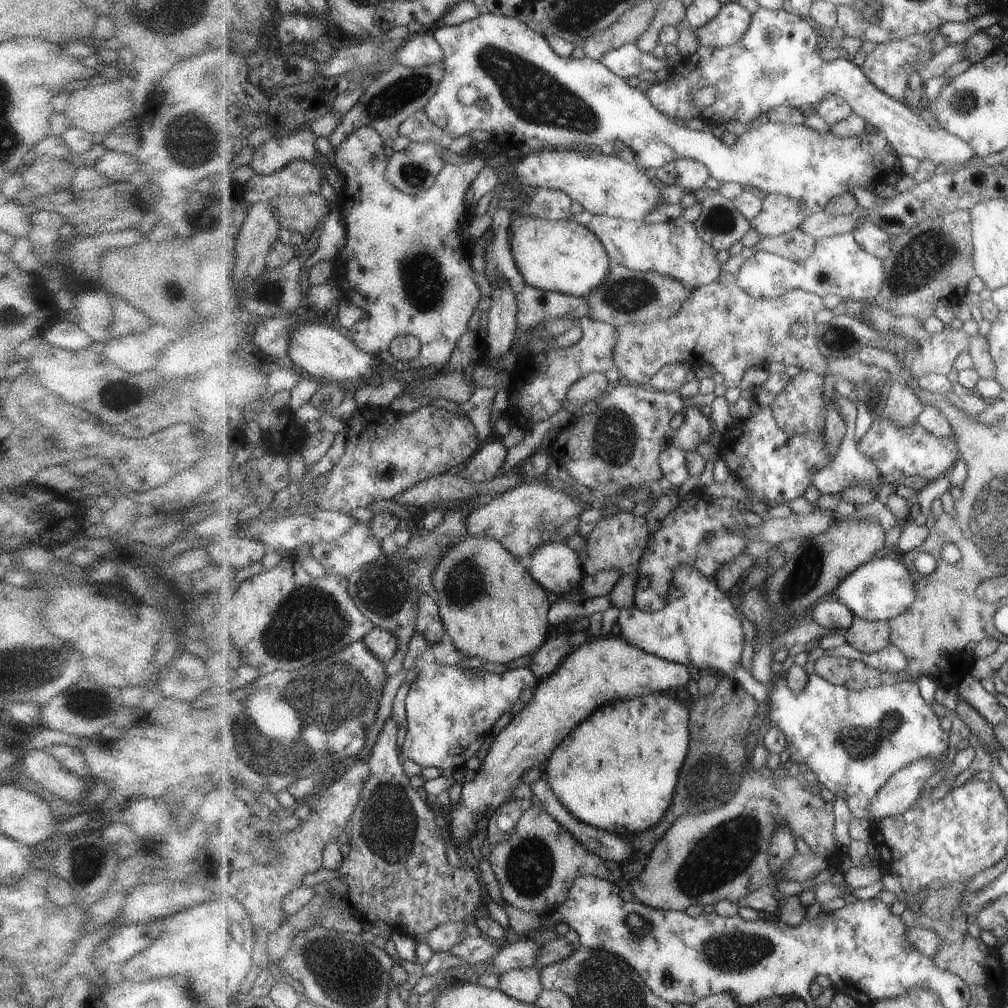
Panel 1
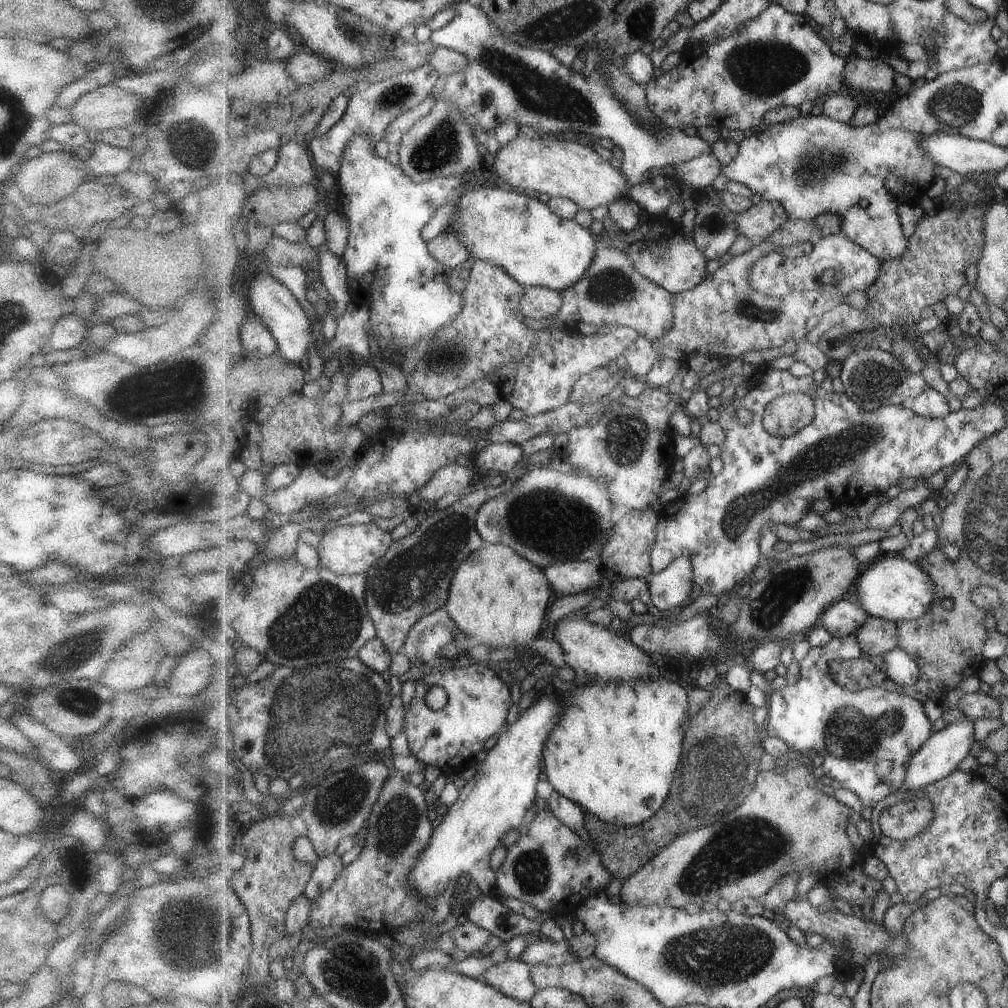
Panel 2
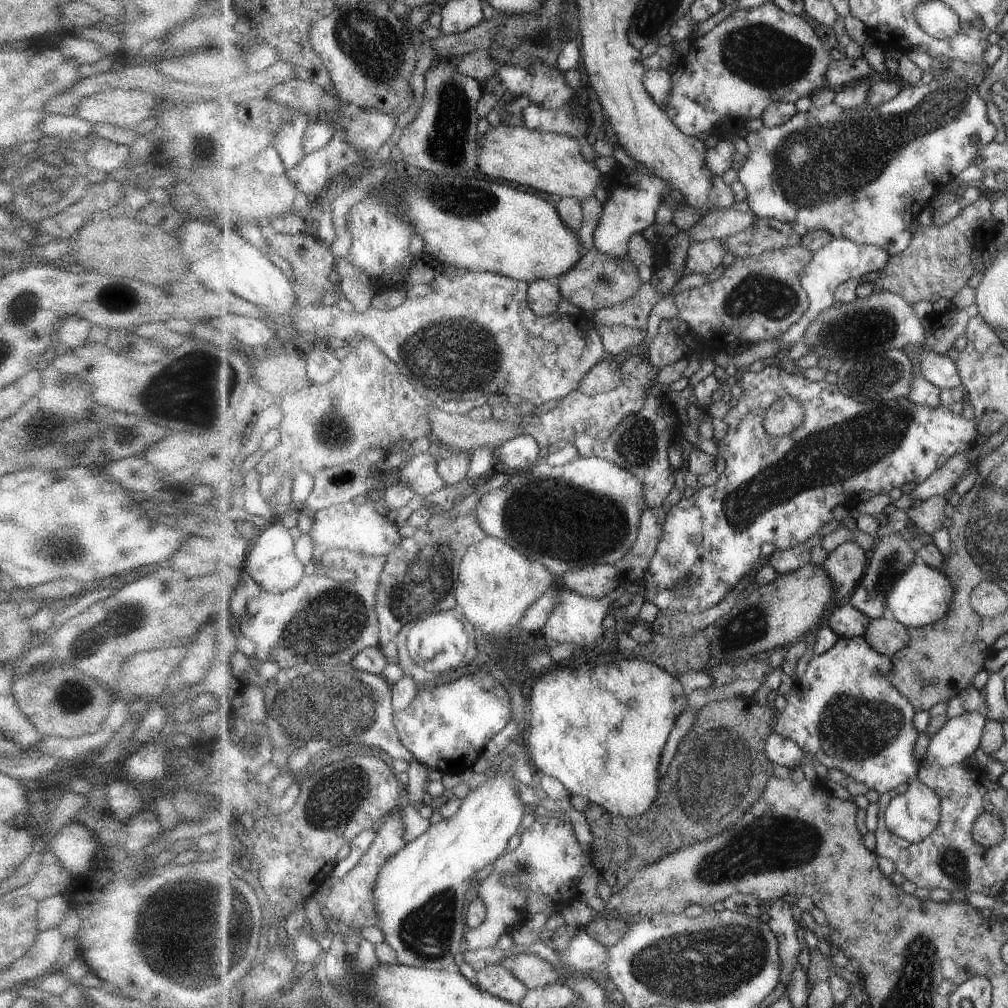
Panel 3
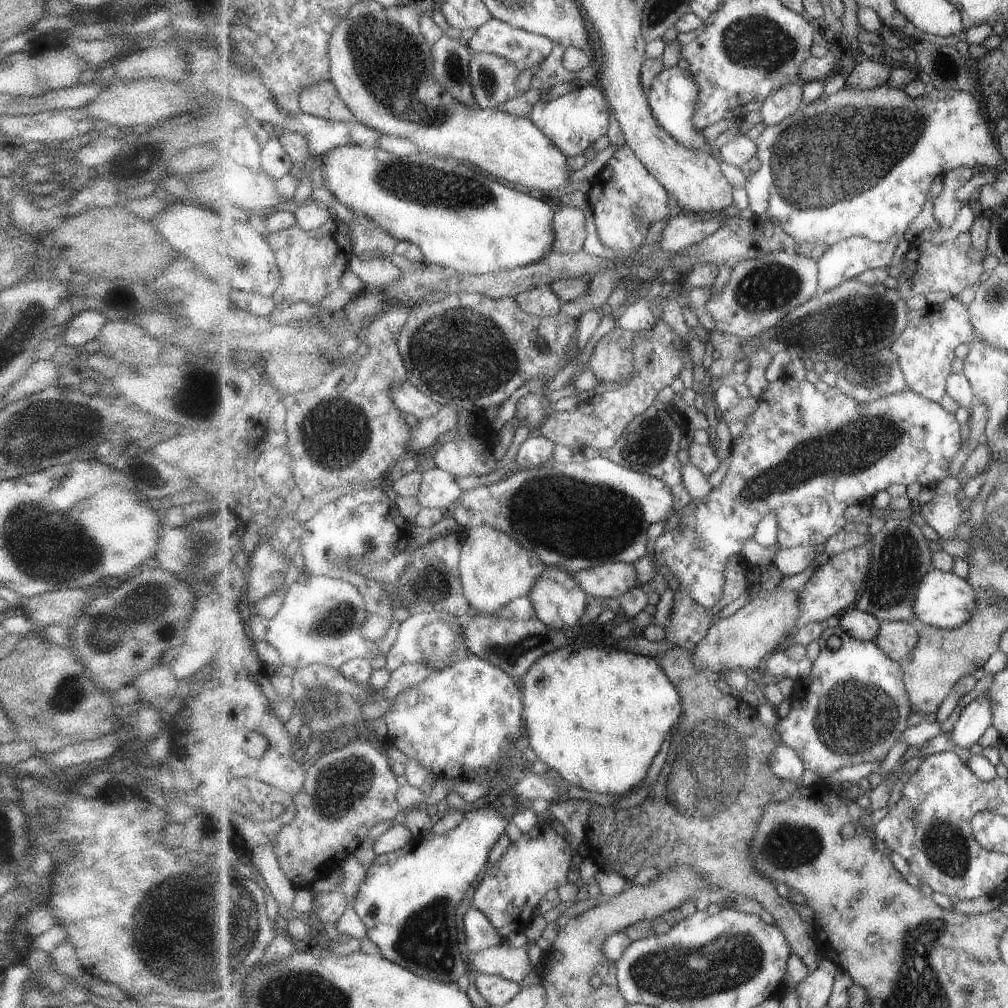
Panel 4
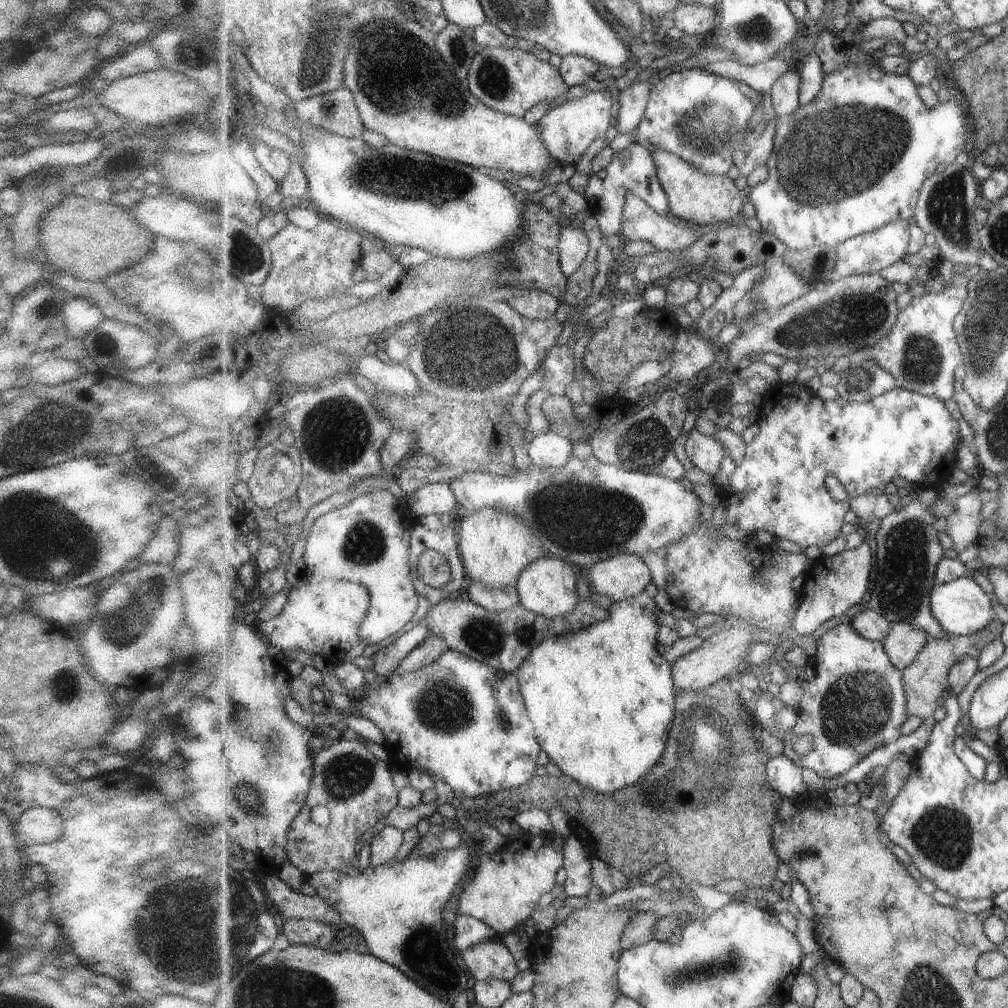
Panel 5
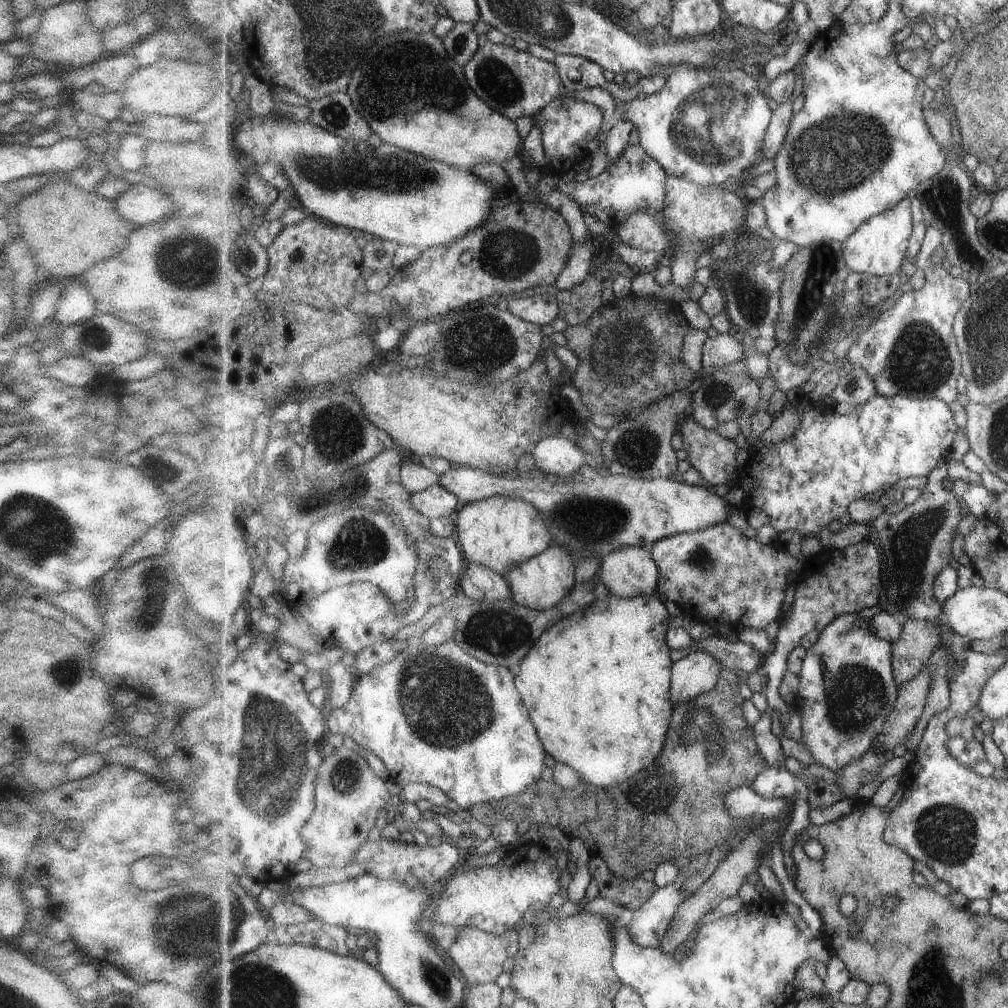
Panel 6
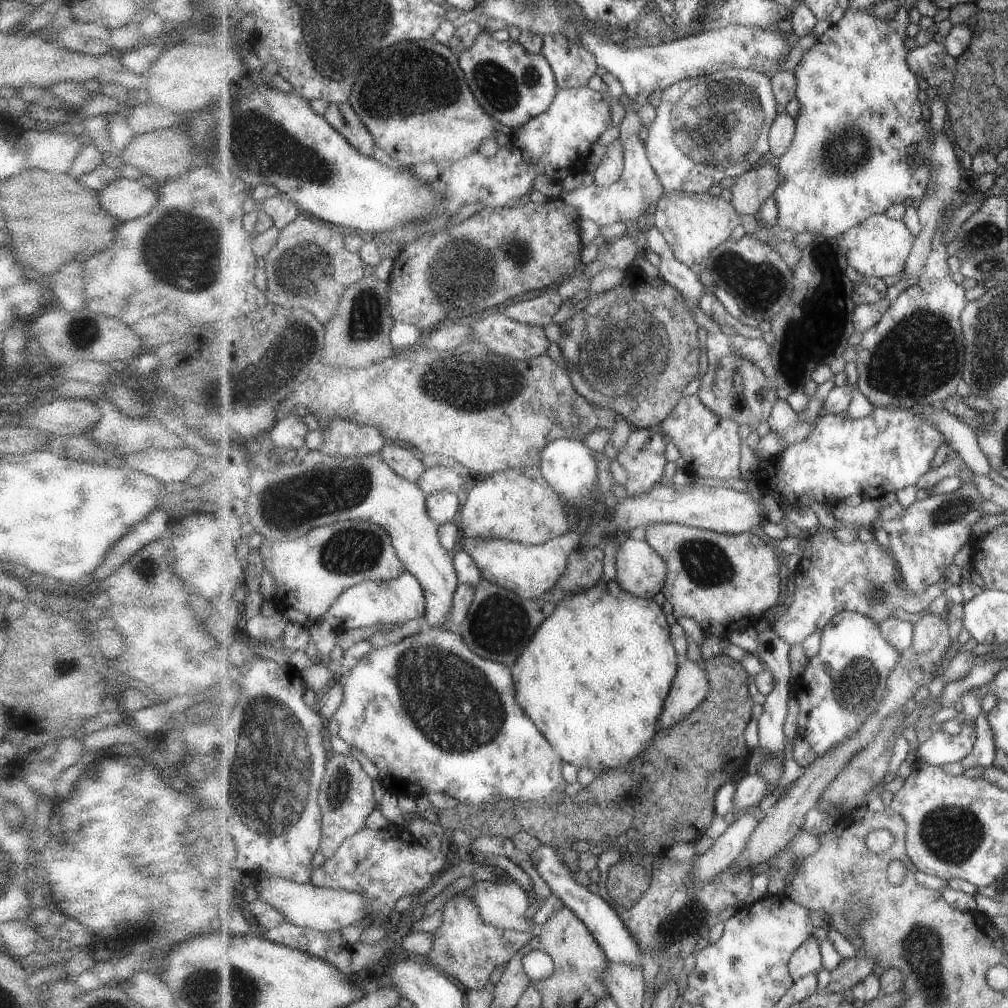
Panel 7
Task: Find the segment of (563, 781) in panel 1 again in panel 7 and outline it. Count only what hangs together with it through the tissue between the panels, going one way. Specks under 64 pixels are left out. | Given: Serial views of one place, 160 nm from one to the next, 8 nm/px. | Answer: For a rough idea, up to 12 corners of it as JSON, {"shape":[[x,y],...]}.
{"shape":[[661,599],[557,604],[511,667],[565,762],[656,735],[680,670]]}

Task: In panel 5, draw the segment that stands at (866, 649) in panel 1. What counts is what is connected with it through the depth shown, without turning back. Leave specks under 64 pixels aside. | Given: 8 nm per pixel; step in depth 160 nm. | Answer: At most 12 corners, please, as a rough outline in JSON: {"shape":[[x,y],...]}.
{"shape":[[899,621],[882,643],[904,670],[928,646],[930,634]]}

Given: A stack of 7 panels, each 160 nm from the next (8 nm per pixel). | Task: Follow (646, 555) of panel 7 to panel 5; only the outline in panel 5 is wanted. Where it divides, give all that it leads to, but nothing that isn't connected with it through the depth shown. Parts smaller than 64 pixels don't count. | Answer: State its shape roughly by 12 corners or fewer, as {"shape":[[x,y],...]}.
{"shape":[[643,556],[594,564],[593,593],[620,601],[641,594],[653,576]]}

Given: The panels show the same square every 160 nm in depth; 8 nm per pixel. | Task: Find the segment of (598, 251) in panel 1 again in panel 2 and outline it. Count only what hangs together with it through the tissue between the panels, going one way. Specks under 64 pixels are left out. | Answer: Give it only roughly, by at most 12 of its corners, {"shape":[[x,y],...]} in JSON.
{"shape":[[462,188],[446,230],[475,260],[560,293],[597,236],[503,188]]}

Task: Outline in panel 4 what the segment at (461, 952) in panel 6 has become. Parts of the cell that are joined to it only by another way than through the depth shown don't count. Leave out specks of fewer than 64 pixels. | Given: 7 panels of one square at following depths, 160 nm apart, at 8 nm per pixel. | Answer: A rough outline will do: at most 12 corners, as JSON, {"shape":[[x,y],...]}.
{"shape":[[529,944],[468,953],[474,974],[521,982],[535,969]]}

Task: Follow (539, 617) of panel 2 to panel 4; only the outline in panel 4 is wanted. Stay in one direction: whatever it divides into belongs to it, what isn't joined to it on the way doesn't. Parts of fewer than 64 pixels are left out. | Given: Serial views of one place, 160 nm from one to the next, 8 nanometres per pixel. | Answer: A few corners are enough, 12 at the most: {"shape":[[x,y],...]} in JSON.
{"shape":[[469,529],[460,552],[473,612],[498,615],[547,565],[508,532]]}

